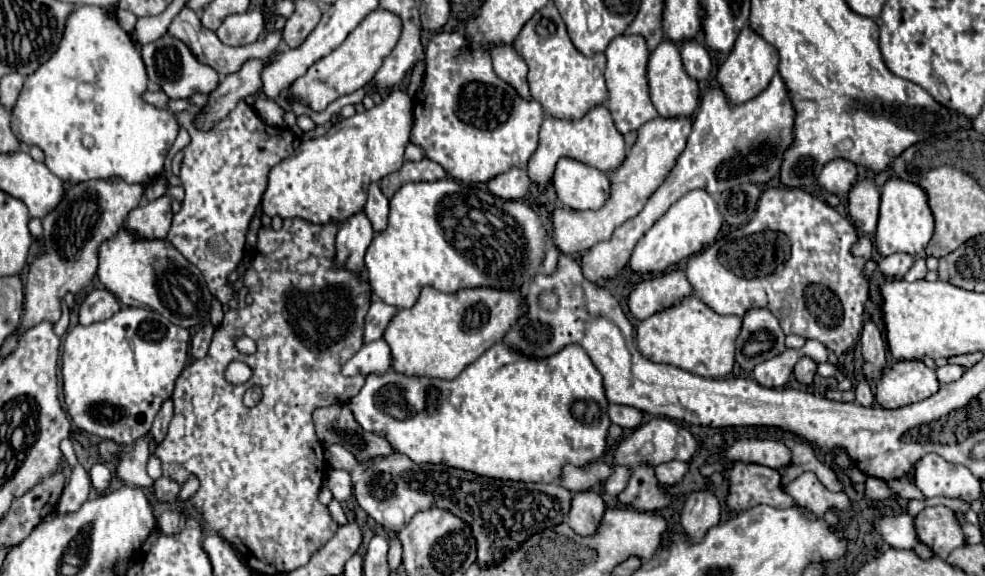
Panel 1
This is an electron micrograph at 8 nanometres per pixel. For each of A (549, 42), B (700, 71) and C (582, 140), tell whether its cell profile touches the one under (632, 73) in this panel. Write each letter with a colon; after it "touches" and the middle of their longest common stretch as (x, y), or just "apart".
A: touches (604, 78)
B: apart
C: touches (612, 120)

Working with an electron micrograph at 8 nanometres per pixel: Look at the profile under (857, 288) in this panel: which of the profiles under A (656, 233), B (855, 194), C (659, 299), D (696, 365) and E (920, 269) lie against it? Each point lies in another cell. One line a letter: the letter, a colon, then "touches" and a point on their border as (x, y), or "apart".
A: touches (702, 249)
B: touches (853, 223)
C: touches (689, 281)
D: touches (714, 310)
E: apart

